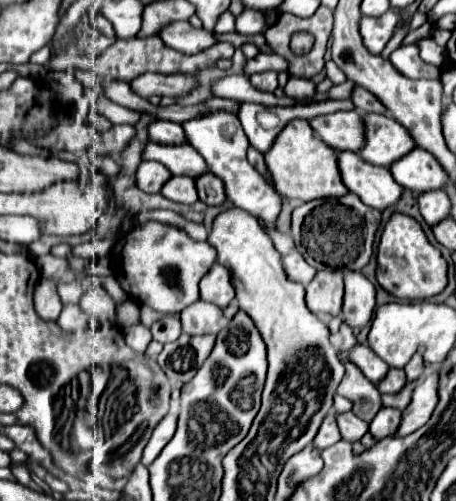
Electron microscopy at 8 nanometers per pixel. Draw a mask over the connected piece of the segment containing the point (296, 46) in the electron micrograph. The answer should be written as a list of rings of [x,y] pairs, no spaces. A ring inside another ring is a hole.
[[[294,35],[292,37],[292,51],[306,53],[312,47],[312,39],[308,35]]]

